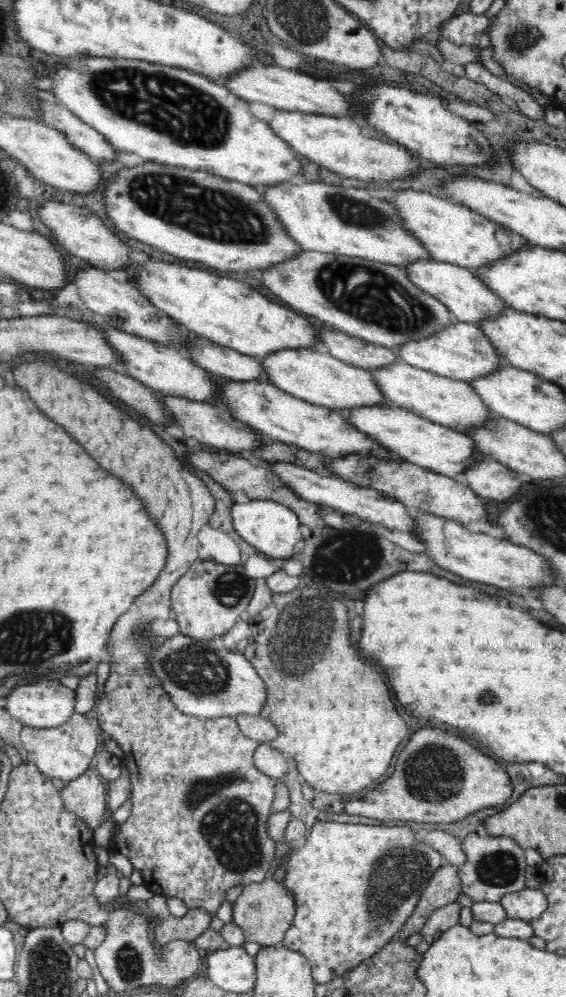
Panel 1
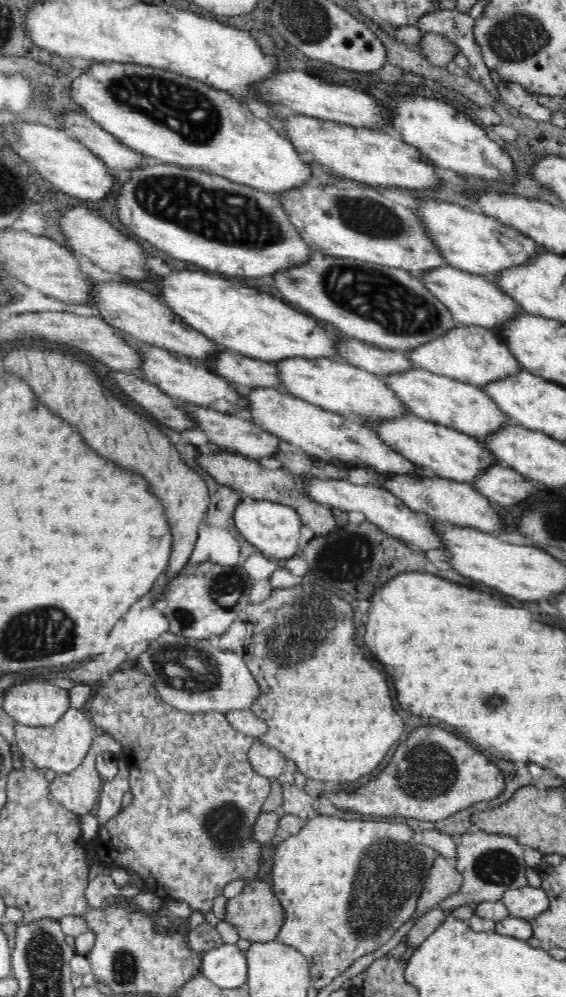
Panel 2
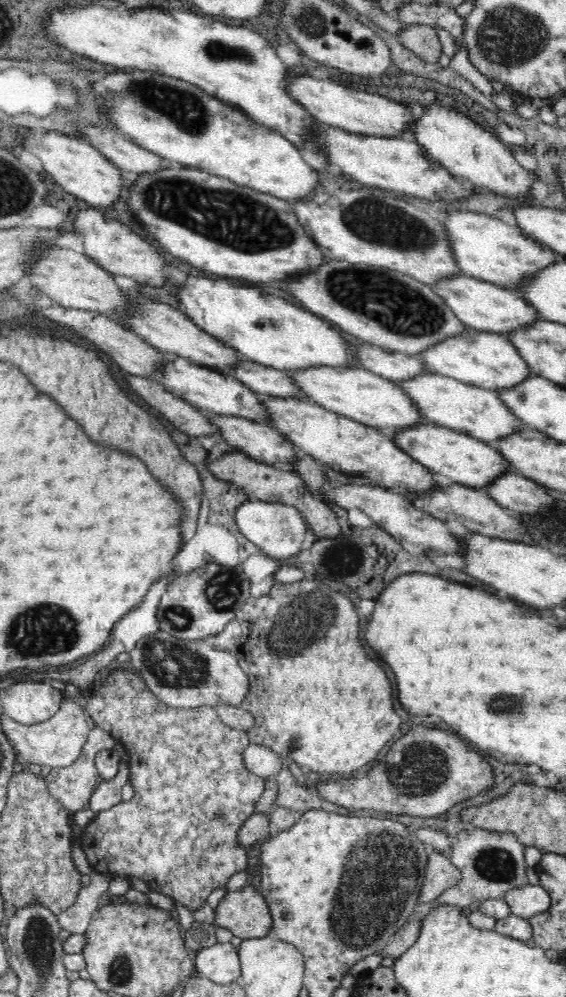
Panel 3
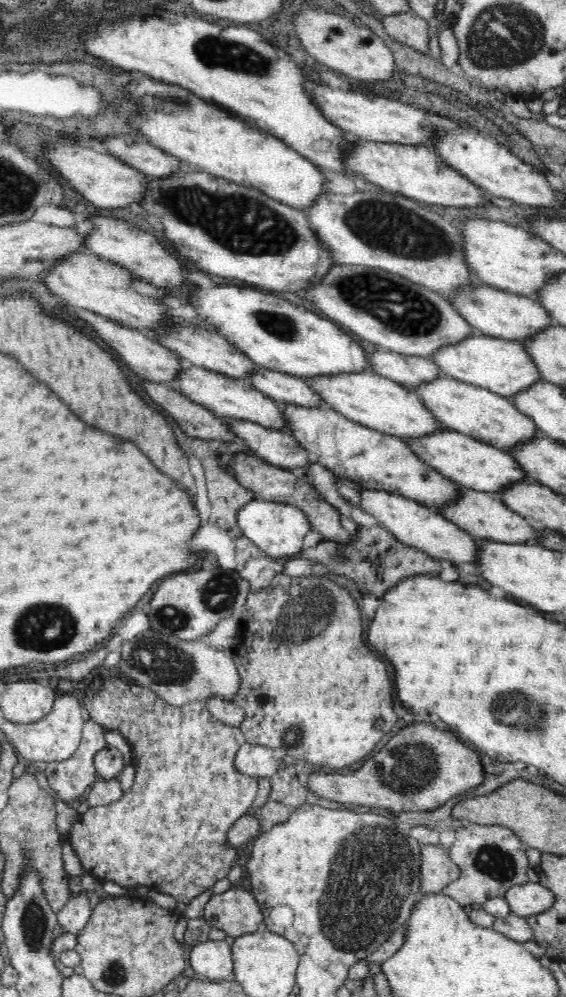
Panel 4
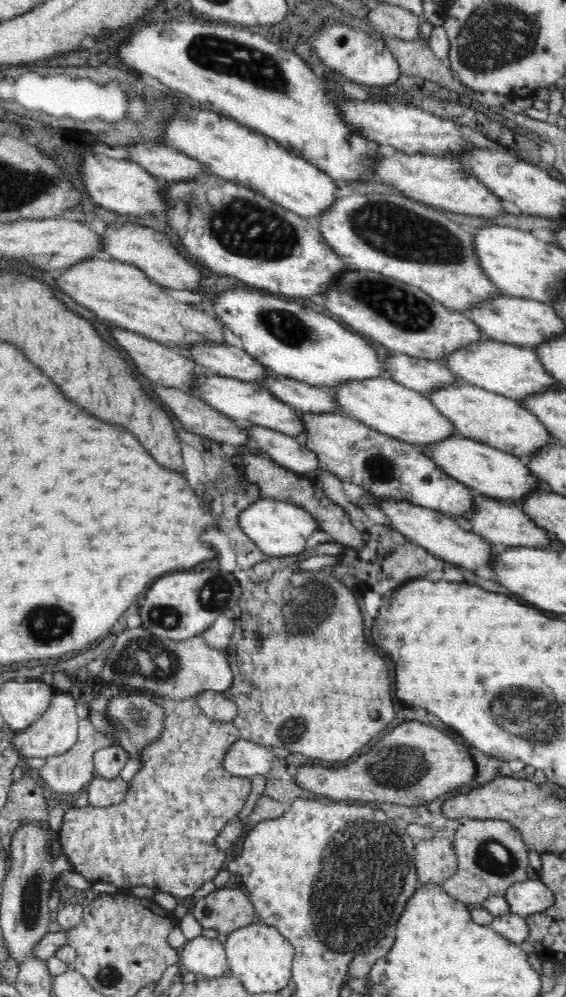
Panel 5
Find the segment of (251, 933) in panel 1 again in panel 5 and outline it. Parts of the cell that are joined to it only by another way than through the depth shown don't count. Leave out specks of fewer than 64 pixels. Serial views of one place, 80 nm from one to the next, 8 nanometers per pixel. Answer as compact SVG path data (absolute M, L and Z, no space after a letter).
M225 886L224 890L212 892L210 896L202 898L191 914L194 914L202 928L214 929L219 934L226 935L236 928L252 924L257 918L247 894Z

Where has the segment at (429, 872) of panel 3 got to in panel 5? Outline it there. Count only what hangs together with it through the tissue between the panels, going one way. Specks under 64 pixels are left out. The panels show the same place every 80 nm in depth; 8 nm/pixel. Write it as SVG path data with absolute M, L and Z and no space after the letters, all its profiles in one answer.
M440 837L415 840L413 859L420 882L435 881L442 885L458 868L453 842Z

